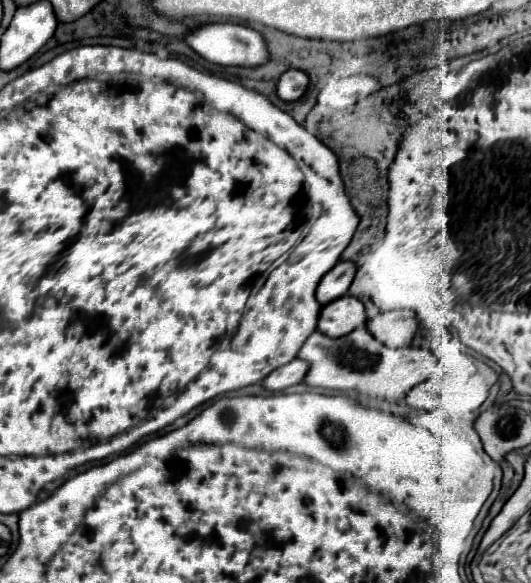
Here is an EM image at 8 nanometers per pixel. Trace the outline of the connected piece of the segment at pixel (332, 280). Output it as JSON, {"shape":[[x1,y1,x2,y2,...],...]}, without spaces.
{"shape":[[340,260,338,264,332,266,330,272,324,274,324,278,320,280,318,288,316,288,316,300,324,306,340,296,344,296,354,280,356,274,356,266,350,260]]}

